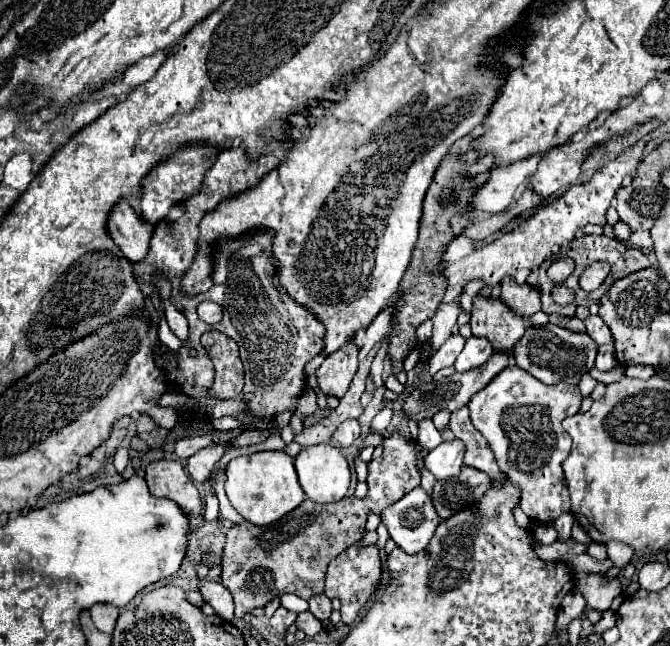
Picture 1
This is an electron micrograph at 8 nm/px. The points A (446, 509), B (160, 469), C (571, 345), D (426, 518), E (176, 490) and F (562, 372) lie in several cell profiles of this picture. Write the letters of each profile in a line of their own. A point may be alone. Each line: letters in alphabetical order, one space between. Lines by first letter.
A
B E
C F
D

